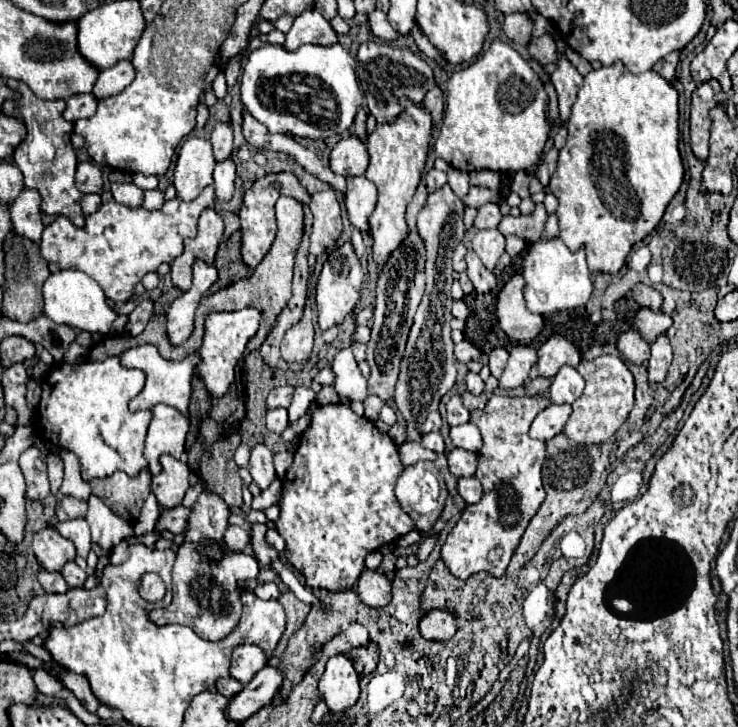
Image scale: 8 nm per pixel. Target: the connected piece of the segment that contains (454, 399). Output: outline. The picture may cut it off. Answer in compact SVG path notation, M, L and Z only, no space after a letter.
M459 394L451 396L451 400L447 402L447 422L449 426L459 426L459 424L465 424L469 422L469 410L463 406L463 400Z

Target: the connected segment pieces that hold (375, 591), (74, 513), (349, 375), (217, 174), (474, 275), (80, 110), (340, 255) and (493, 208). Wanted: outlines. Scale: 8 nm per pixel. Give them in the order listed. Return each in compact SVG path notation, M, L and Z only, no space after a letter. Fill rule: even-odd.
M365 570L359 576L357 592L369 606L385 606L391 600L391 582L381 570Z
M63 496L59 502L57 502L57 518L63 522L63 520L71 520L71 518L83 518L87 514L87 502L83 500L77 500L73 496Z
M343 348L333 364L331 364L333 372L337 374L335 378L335 390L343 396L349 396L351 400L365 400L367 398L367 380L363 378L363 374L357 368L357 362L353 358L351 348Z
M231 156L215 166L213 180L215 180L217 200L221 200L221 202L229 200L233 196L233 182L235 182L235 162L231 160Z
M467 250L465 260L467 260L467 274L469 274L469 278L471 278L477 292L489 292L497 286L497 280L493 276L493 272L489 272L481 264L481 260L477 258L477 254L473 250Z
M89 92L89 94L75 94L67 100L67 108L63 112L63 118L69 122L81 120L81 118L89 118L97 112L97 98Z
M347 242L329 254L329 258L321 270L319 282L317 282L317 314L319 314L321 330L341 324L345 320L345 316L351 314L353 306L359 302L361 284L363 284L363 270L361 270L359 258L355 256L355 252L351 248L351 242Z
M485 204L479 208L479 214L475 218L475 228L497 228L503 220L503 214L497 204Z

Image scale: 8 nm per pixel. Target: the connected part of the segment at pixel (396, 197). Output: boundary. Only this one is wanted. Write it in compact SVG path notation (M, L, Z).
M401 100L401 104L405 106L403 114L393 124L377 126L375 132L368 136L366 143L371 160L369 160L365 176L379 190L377 206L373 214L369 216L369 232L373 238L373 260L379 272L387 264L391 252L397 250L403 244L405 236L409 234L407 220L405 220L405 208L411 202L417 190L417 184L421 180L429 142L431 142L431 116L409 100Z

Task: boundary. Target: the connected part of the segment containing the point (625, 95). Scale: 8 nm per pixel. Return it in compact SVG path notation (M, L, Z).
M621 60L591 70L577 92L567 122L569 136L559 152L557 170L551 176L549 190L559 200L559 238L571 252L577 252L581 246L585 248L591 272L617 274L633 244L641 242L659 224L665 208L683 182L685 168L679 156L677 98L677 90L663 76L653 70L633 74Z

